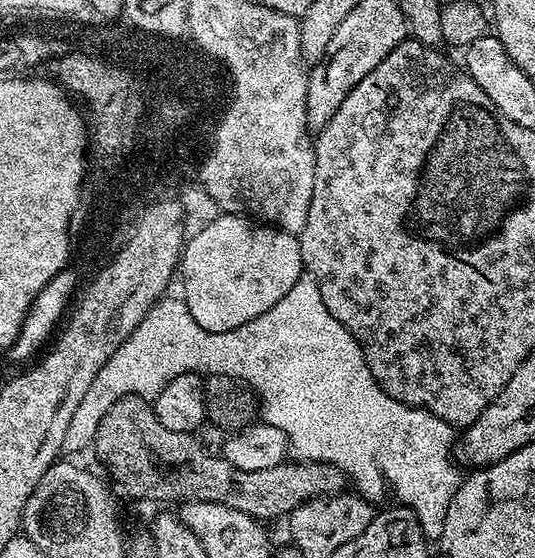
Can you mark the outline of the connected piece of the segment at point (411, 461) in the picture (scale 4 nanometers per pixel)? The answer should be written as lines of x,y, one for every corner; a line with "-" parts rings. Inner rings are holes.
303,272
296,284
292,284
287,294
280,296
268,312
228,332
208,332
200,328
200,324
192,320
192,312
188,312
185,301
178,296
170,297
155,302
132,336
128,336
128,340
120,344
120,348
116,348
113,356
102,365
100,372
96,372
96,380
92,380
87,394
80,399
76,413
68,423
68,432
64,432
62,448
67,455
85,446
87,449
93,443
104,412
108,412
116,400
130,394
153,400
169,382
176,380
176,376
223,374
254,391
261,421
284,432
289,453
297,461
323,462
340,468
358,497
371,504
408,506
418,518
427,539
437,540
440,537
444,532
444,516
448,516
448,504
452,504
452,496
456,496
460,481
454,457
455,427
432,416
427,410
388,396
388,392
376,384
360,344
356,344
352,332
348,332
348,328
333,318
328,308
324,308
320,288
316,288
316,280
311,274

